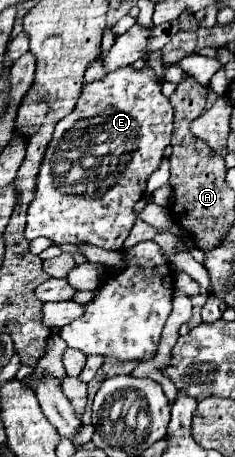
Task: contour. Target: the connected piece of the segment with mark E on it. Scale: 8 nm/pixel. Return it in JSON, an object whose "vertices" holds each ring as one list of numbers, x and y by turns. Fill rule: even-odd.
{"vertices":[[127,66,127,68,123,68,123,70,109,72,109,74,105,74,101,80,95,80,95,82,83,86,75,110,73,110,69,116,65,116,61,122,57,122,55,132,53,132,53,138,51,138,51,142,47,144,45,156,43,156,43,160,41,160,39,174,37,174,37,178,35,178,35,198,31,200,31,204,29,204,29,208,27,208,27,238,33,240,33,238,39,238,39,236,45,236,45,238,49,238,53,244,87,242,87,244,93,244,93,246,99,246,99,248,105,248,105,250,119,250,119,246,123,246,123,242,125,242,125,238,129,236,131,226,133,226,133,222,135,222,135,218,137,218,133,206,137,204,137,200,143,198,143,194,145,194,145,182,147,182,149,174,159,168,159,164,161,164,161,160,163,160,163,154,165,154,165,148,169,146,171,130,173,130,173,108,171,108,169,98,163,96,163,92,161,92,161,80,157,78,157,74,155,74,153,68,135,70,135,68],[61,166,69,166,69,170,67,170,67,172,61,172,61,170,63,170]]}

